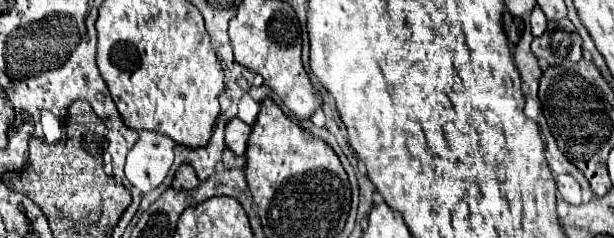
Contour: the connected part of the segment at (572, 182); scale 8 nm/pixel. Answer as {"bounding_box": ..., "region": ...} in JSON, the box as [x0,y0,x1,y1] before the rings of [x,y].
{"bounding_box":[556,173,582,205],"region":[[[566,173],[558,175],[556,177],[556,185],[558,185],[558,191],[560,191],[560,195],[562,195],[562,199],[566,203],[572,203],[572,205],[580,205],[582,203],[580,185],[572,175],[566,175]]]}

